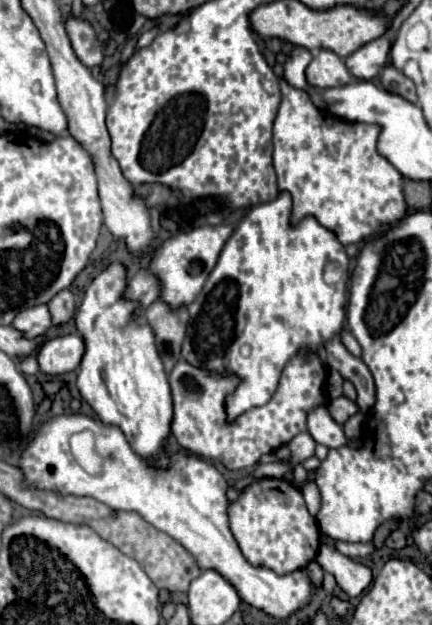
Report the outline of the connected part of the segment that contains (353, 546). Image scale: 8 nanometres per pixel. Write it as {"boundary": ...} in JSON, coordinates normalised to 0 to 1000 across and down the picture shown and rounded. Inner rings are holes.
{"boundary":[[[752,854],[743,856],[741,869],[766,869],[764,872],[780,877],[789,886],[822,894],[845,893],[868,880],[861,867],[845,870],[787,867],[762,861]]]}

